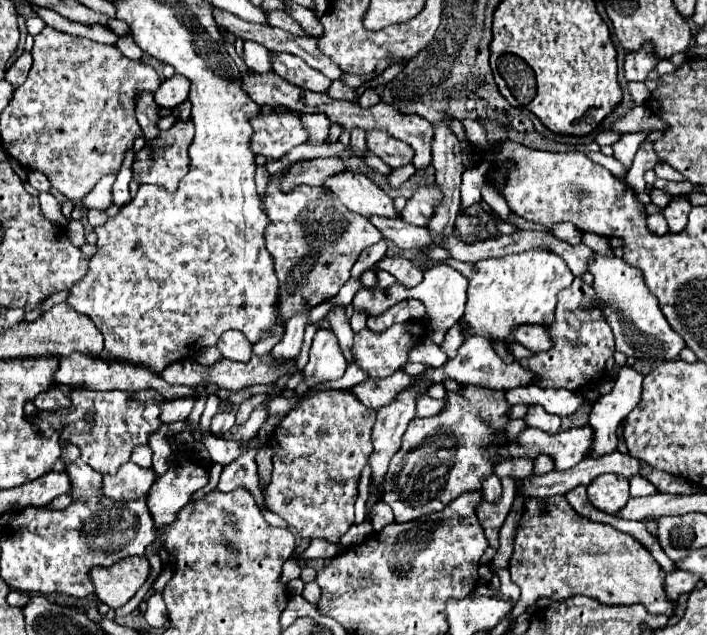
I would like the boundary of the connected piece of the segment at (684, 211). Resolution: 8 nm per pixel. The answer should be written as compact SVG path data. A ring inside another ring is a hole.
M673 199L665 209L663 215L669 225L669 233L679 233L687 225L687 215L691 211L691 203L685 199Z

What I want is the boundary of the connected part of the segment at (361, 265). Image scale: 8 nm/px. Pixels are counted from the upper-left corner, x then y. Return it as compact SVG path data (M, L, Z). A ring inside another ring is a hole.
M379 241L377 245L367 247L367 249L359 255L357 263L353 265L351 277L361 277L361 273L367 271L367 269L371 269L371 267L385 255L385 251L387 251L387 243L385 243L385 241Z

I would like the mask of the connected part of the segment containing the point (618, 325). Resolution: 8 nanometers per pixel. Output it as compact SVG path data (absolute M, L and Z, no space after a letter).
M595 253L589 271L595 277L593 289L597 293L597 301L605 303L603 313L607 317L607 323L613 329L617 351L625 353L627 357L635 357L639 361L647 361L653 365L679 357L683 349L683 339L681 335L677 335L677 331L673 331L673 327L661 313L657 299L645 287L643 275L637 267L627 265L621 257L615 255L603 257Z

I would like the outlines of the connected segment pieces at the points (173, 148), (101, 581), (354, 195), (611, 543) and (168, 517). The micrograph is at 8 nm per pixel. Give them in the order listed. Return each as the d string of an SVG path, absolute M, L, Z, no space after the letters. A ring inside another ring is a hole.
M177 121L169 131L161 133L159 139L145 145L135 157L133 173L149 173L149 183L161 183L167 191L175 191L181 175L189 169L187 149L193 139L193 123Z
M125 557L113 567L93 567L89 573L95 595L111 609L123 607L149 577L149 561L145 557Z
M343 171L339 175L329 177L323 185L329 187L341 199L341 203L345 203L345 207L359 215L381 215L393 219L401 217L401 213L393 205L393 199L363 173Z
M563 495L543 499L543 505L547 513L541 513L541 499L527 499L525 503L525 515L519 521L519 529L515 535L515 549L511 555L511 575L513 583L521 589L521 599L517 601L515 609L517 613L525 611L527 605L537 601L539 597L549 597L553 601L561 601L573 595L587 595L591 599L597 599L605 605L643 605L651 613L663 613L663 615L675 615L677 601L671 601L663 589L665 583L665 569L653 559L653 555L631 535L617 531L611 525L591 521L579 513L567 503Z
M179 457L165 475L153 483L147 495L149 511L157 527L171 523L177 511L189 501L189 497L209 483L209 471L203 465L195 465Z

